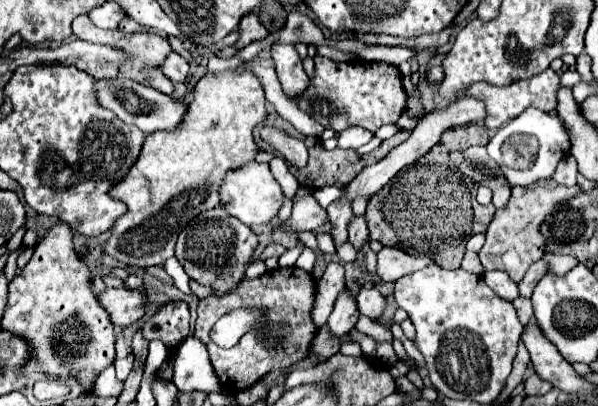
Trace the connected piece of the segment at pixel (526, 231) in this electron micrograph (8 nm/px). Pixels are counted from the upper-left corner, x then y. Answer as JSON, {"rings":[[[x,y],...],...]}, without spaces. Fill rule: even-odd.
{"rings":[[[539,179],[537,183],[529,187],[513,187],[511,199],[503,209],[495,211],[493,221],[489,223],[485,231],[485,245],[479,251],[479,259],[483,265],[483,271],[505,271],[515,283],[519,283],[525,277],[525,271],[529,269],[535,259],[541,259],[545,253],[545,237],[541,233],[541,223],[547,215],[553,213],[553,209],[575,195],[581,193],[579,185],[563,187],[555,183],[555,179]]]}

